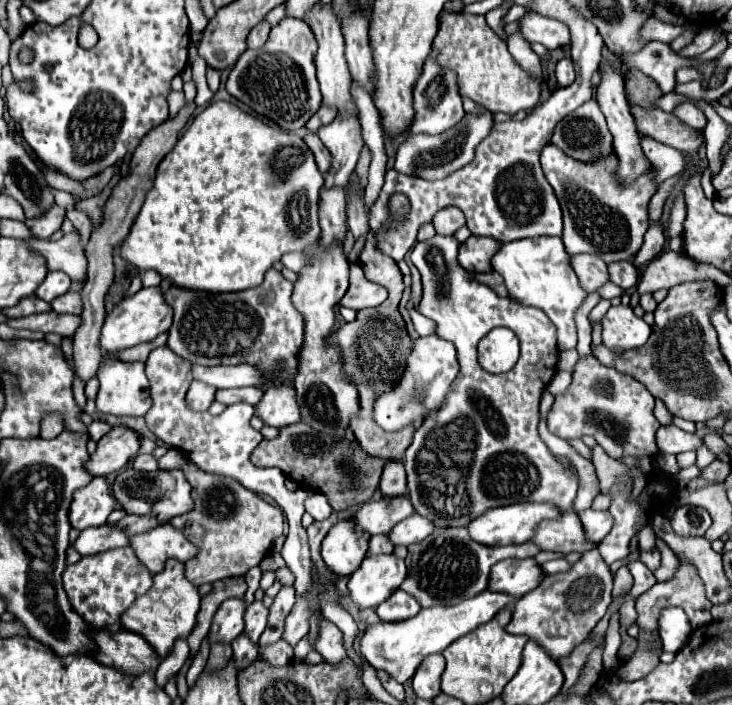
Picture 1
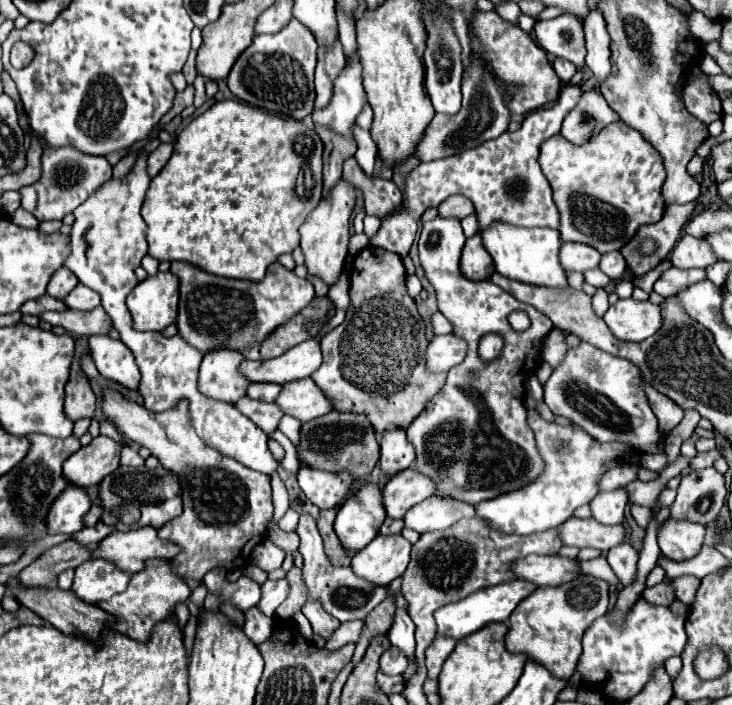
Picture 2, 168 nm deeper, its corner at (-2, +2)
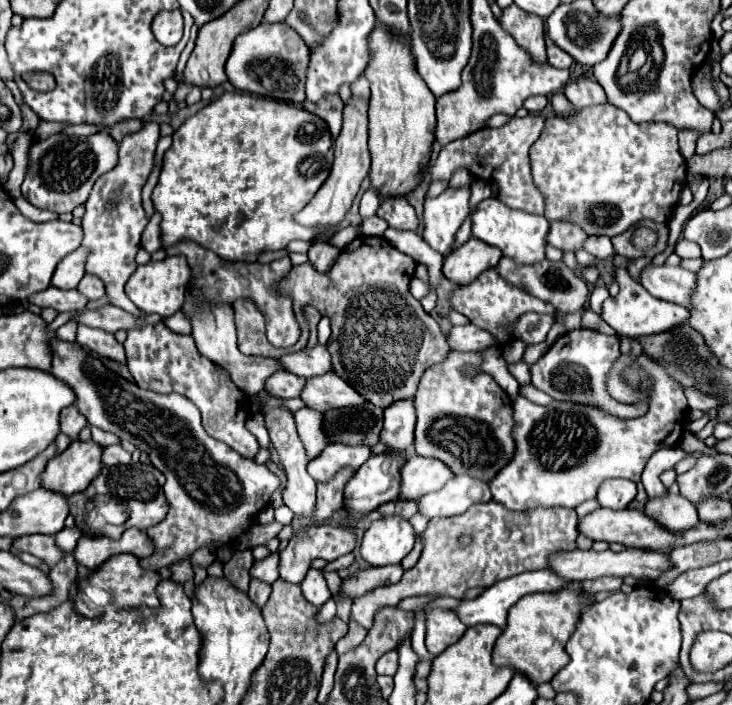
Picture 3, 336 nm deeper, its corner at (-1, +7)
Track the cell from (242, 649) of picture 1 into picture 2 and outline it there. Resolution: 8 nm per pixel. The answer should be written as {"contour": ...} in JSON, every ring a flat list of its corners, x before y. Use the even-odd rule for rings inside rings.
{"contour":[[256,607,248,609,246,621,244,621,244,633,246,633,246,637,250,637,252,643,260,645,272,635,272,619,262,615]]}

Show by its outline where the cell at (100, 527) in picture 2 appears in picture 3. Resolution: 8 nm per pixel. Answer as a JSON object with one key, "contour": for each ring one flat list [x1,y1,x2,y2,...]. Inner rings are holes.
{"contour":[[63,528,61,532,55,534,55,542,59,544,59,548,65,552,65,554,71,554,75,550,75,544,81,536,81,530,79,528]]}

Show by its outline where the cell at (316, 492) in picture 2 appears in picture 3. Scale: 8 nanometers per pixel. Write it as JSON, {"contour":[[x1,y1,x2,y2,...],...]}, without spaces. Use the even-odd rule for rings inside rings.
{"contour":[[329,444,319,458,309,462,309,474,317,482,329,480,343,466,359,468,371,456,371,448,363,448,363,444]]}

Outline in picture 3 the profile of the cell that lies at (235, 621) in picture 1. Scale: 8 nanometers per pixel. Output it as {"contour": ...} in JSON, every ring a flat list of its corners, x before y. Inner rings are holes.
{"contour":[[271,552,267,558,257,560,251,568,251,576,273,584,279,578,279,554]]}

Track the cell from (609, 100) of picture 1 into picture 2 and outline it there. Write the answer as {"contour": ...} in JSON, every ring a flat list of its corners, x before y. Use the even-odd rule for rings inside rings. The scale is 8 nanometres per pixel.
{"contour":[[598,9,590,11,588,19,584,21,584,33,586,33,586,49,588,49,586,67,594,73,598,83,604,83,612,73,610,35,606,31,604,17]]}

